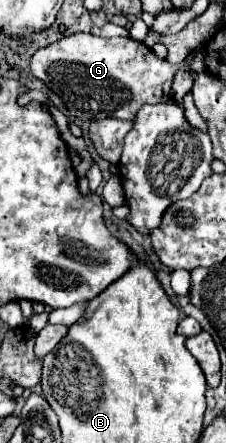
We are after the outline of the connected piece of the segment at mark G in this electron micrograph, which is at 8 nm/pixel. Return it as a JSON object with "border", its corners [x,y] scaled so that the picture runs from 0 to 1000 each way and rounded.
{"border":[[[407,74],[292,79],[221,106],[168,111],[133,133],[133,160],[195,183],[292,237],[319,264],[354,273],[513,264],[593,269],[637,233],[752,228],[770,165],[823,142],[761,151],[681,124],[664,106],[575,84],[425,84]]]}

